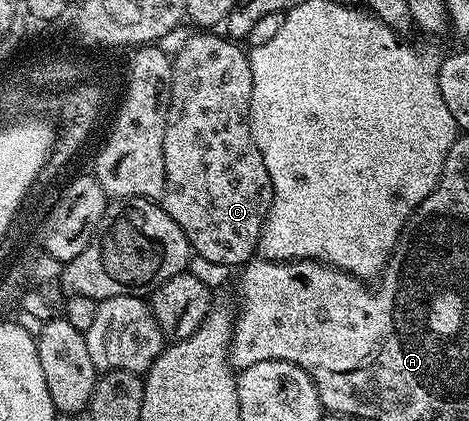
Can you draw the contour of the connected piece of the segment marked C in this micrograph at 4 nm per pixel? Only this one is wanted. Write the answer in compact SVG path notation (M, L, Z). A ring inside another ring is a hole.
M196 32L193 38L185 40L184 47L172 58L172 93L168 95L168 119L164 129L164 197L162 205L164 211L170 216L170 220L174 220L174 224L178 224L178 228L182 228L191 253L195 257L205 258L214 264L222 264L229 268L240 268L253 261L254 255L257 253L260 233L272 207L272 181L270 172L266 172L262 152L258 152L258 144L254 144L250 124L250 96L252 95L250 57L243 45L237 44L223 33L220 33L221 35L216 33L220 32Z

